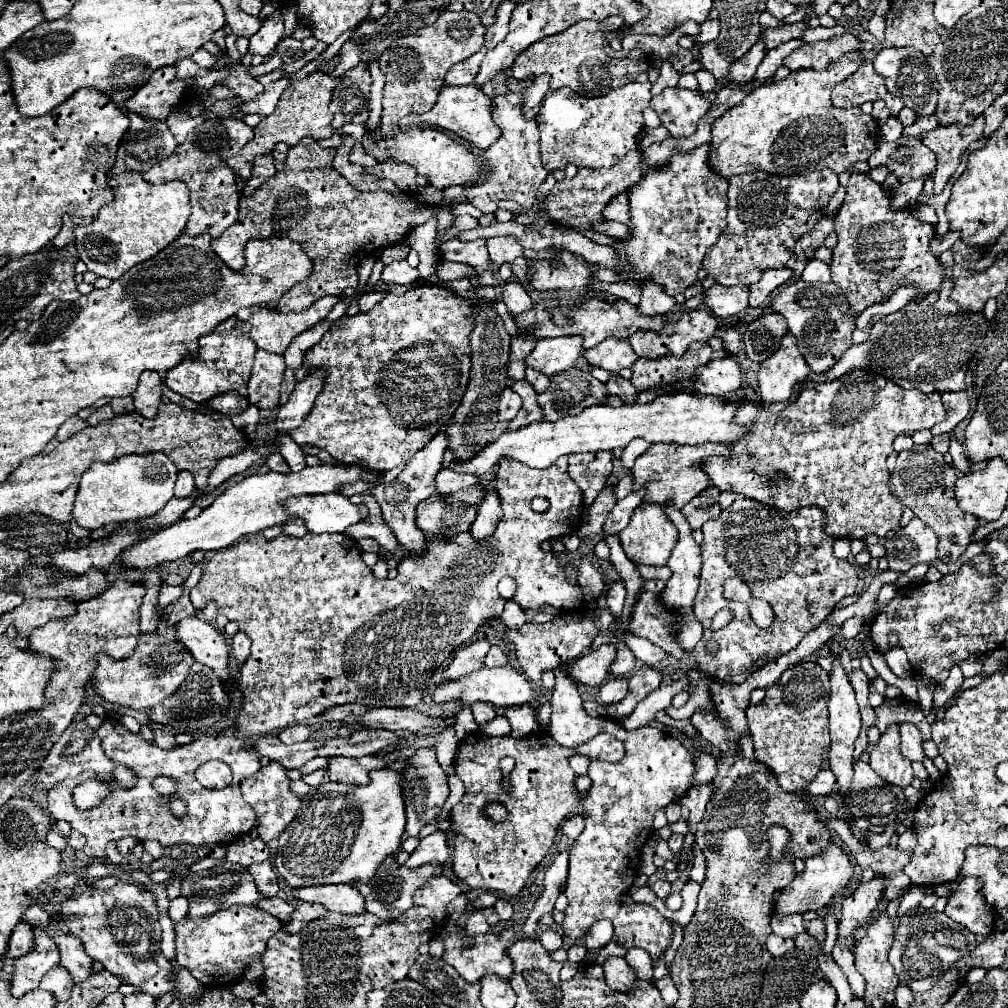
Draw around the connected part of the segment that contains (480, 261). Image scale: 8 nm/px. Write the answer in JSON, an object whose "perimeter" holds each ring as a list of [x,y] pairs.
{"perimeter":[[[478,239],[472,242],[460,242],[460,240],[448,240],[438,246],[438,252],[446,260],[464,262],[470,266],[476,266],[476,272],[480,276],[482,286],[494,286],[494,274],[489,264],[489,254],[486,248],[486,240]]]}

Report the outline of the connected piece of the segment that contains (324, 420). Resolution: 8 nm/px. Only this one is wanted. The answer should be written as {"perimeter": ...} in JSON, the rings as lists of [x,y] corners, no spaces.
{"perimeter":[[[422,284],[420,288],[408,290],[404,294],[388,294],[386,298],[382,298],[368,312],[358,312],[354,316],[342,316],[340,320],[336,320],[330,326],[330,330],[322,336],[322,340],[316,346],[312,346],[310,350],[304,352],[304,360],[302,362],[308,368],[308,374],[312,374],[318,368],[324,370],[324,386],[320,390],[320,398],[316,398],[316,404],[310,410],[310,414],[304,418],[302,426],[298,426],[294,432],[290,432],[290,436],[298,444],[316,444],[316,446],[324,448],[336,460],[346,460],[346,462],[362,460],[362,464],[368,466],[368,470],[376,470],[376,472],[390,470],[390,468],[398,466],[402,460],[410,460],[438,430],[442,430],[446,426],[446,422],[454,416],[456,408],[460,406],[460,400],[462,400],[462,396],[466,392],[468,374],[470,374],[468,336],[470,336],[472,328],[474,328],[474,320],[472,320],[470,300],[458,296],[456,292],[448,290],[442,284]]]}

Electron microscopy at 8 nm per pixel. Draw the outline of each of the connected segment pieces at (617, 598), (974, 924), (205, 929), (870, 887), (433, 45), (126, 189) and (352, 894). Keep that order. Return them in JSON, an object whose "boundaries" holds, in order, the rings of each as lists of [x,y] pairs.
{"boundaries":[[[[612,582],[608,586],[608,594],[606,594],[606,606],[608,610],[620,618],[622,610],[624,610],[624,600],[626,600],[626,588],[622,582]]],[[[966,876],[958,884],[956,892],[948,898],[944,914],[964,924],[974,934],[990,934],[994,930],[996,912],[982,898],[982,882],[974,876]]],[[[230,906],[226,910],[218,910],[216,914],[210,914],[204,918],[184,918],[180,922],[174,922],[176,962],[182,968],[188,968],[190,974],[204,986],[222,986],[222,984],[234,982],[242,978],[248,964],[258,962],[262,958],[262,954],[266,952],[266,942],[280,930],[280,926],[282,922],[278,918],[260,910],[258,906]]],[[[872,878],[868,884],[862,884],[852,896],[848,896],[844,902],[842,902],[842,916],[838,920],[838,944],[844,946],[844,948],[850,948],[854,950],[854,934],[856,930],[864,924],[864,920],[870,916],[870,912],[878,906],[878,902],[882,900],[882,878]]],[[[444,12],[432,26],[420,28],[416,34],[396,38],[380,56],[380,70],[386,76],[384,86],[384,112],[380,120],[380,134],[396,128],[398,120],[412,112],[426,112],[434,106],[438,90],[444,86],[446,72],[476,54],[484,44],[486,28],[478,24],[478,16],[462,12]]],[[[134,170],[112,176],[110,186],[114,200],[106,204],[90,224],[74,228],[74,246],[78,258],[90,272],[114,280],[130,270],[130,266],[152,258],[184,230],[190,216],[190,194],[188,186],[180,180],[152,184]]],[[[350,884],[336,886],[316,886],[294,890],[294,896],[302,902],[318,902],[324,904],[332,912],[342,914],[364,914],[364,896]]]]}

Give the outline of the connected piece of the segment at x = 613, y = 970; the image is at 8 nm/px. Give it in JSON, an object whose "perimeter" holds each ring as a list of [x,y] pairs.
{"perimeter":[[[610,958],[602,968],[606,974],[606,984],[612,990],[628,992],[634,986],[634,982],[638,980],[636,972],[632,970],[632,966],[624,958]]]}

